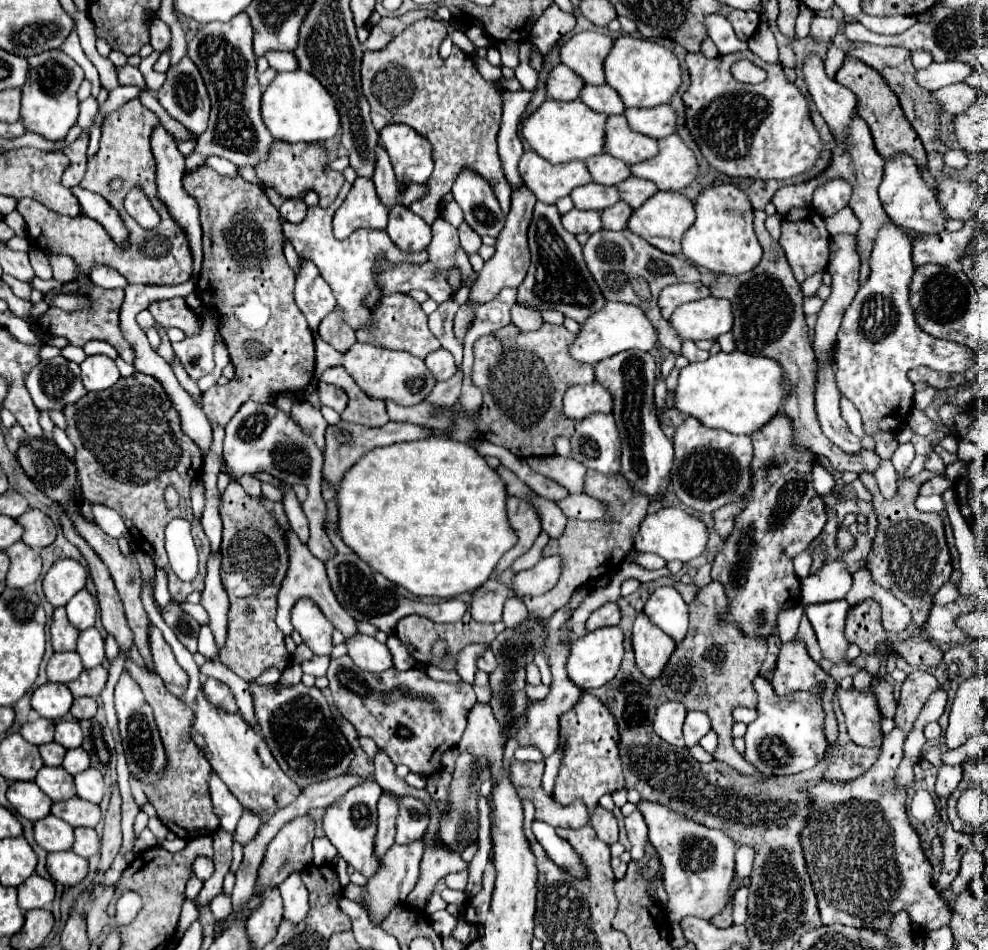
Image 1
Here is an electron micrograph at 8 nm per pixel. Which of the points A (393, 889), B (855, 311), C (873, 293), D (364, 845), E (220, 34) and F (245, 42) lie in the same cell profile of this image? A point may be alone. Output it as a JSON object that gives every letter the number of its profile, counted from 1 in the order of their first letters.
{"A":1,"B":2,"C":2,"D":3,"E":4,"F":4}

